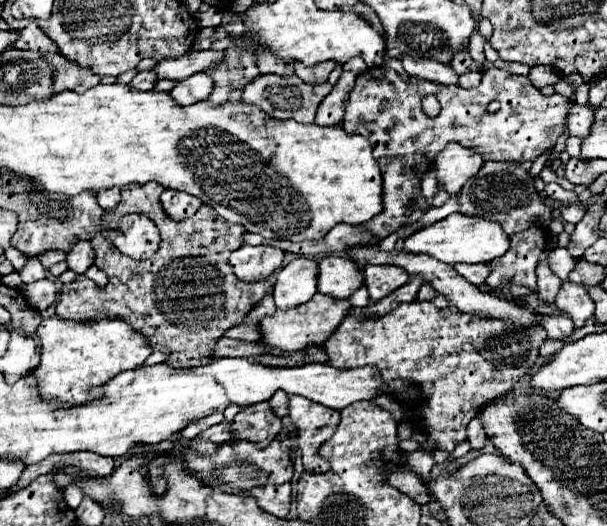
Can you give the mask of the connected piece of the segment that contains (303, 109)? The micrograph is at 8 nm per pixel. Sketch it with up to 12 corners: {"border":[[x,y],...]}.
{"border":[[259,75],[241,101],[273,119],[313,123],[331,83]]}

